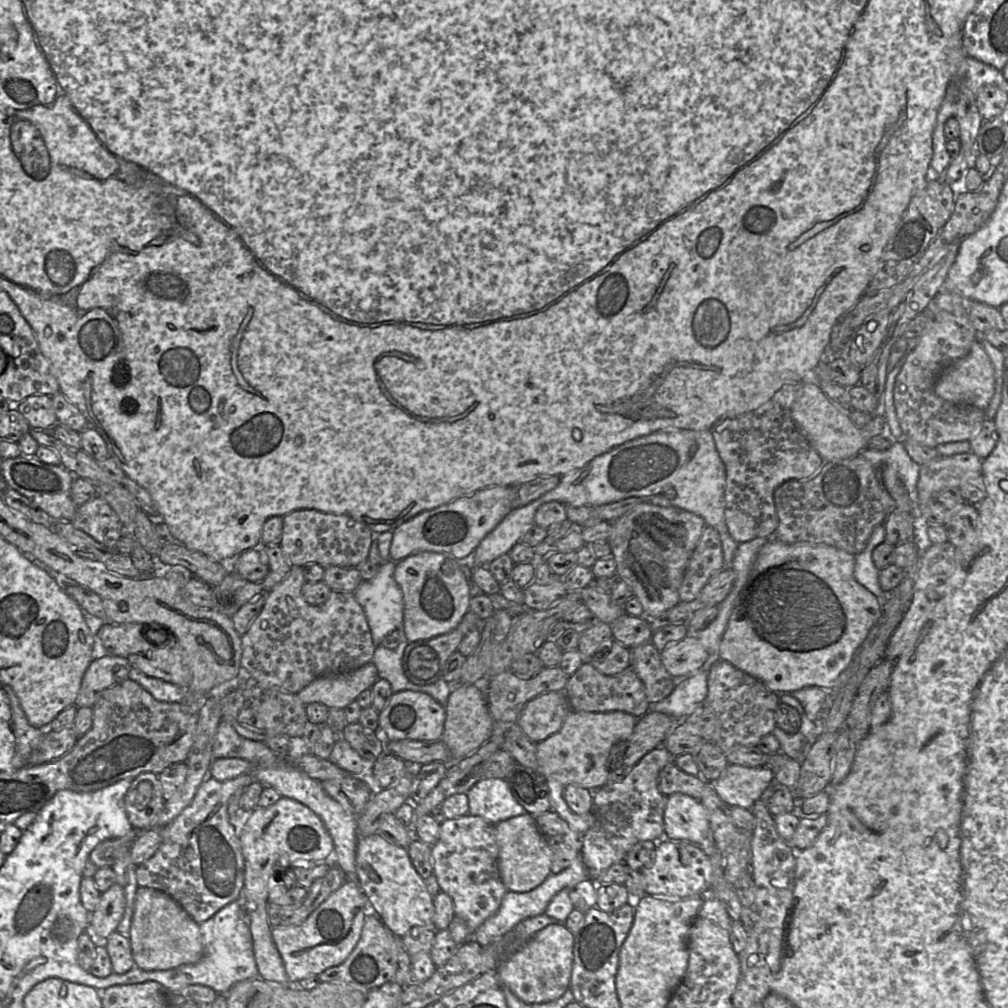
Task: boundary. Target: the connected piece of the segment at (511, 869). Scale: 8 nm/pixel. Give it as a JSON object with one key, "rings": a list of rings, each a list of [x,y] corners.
{"rings":[[[526,813],[495,824],[499,848],[498,867],[507,891],[525,893],[541,885],[552,873],[552,850],[541,833],[535,818]]]}

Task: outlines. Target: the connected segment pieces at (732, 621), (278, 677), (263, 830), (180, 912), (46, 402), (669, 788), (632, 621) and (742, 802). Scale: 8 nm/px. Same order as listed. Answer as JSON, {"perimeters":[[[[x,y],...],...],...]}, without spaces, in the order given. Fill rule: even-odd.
{"perimeters":[[[[774,537],[768,538],[767,542],[759,550],[749,572],[747,581],[730,614],[728,625],[720,641],[718,660],[729,662],[736,668],[757,678],[763,682],[770,691],[775,693],[791,693],[808,686],[819,687],[826,691],[831,691],[841,673],[850,665],[857,649],[863,643],[871,628],[882,617],[882,605],[880,600],[855,579],[854,566],[854,554],[833,546],[805,542],[787,544]]],[[[292,565],[287,576],[277,584],[270,592],[264,593],[265,602],[262,610],[252,621],[247,632],[241,636],[241,659],[240,667],[244,670],[257,684],[264,688],[276,689],[284,693],[297,694],[301,689],[307,686],[314,679],[325,676],[355,670],[372,661],[375,646],[373,643],[371,631],[366,619],[363,608],[354,597],[354,592],[337,592],[331,591],[329,598],[321,605],[310,605],[302,596],[301,589],[306,582],[301,566]]],[[[281,796],[273,805],[266,808],[254,808],[251,811],[250,816],[239,827],[239,841],[244,858],[244,886],[242,896],[236,901],[240,901],[248,916],[258,976],[268,983],[296,986],[296,984],[289,983],[283,960],[272,938],[272,927],[267,915],[269,878],[274,876],[274,879],[281,880],[280,875],[295,862],[309,861],[327,864],[331,860],[332,863],[333,841],[320,818],[307,806],[294,799]]],[[[139,887],[129,933],[135,966],[146,971],[164,971],[195,964],[204,955],[199,924],[171,896],[148,887]]],[[[30,396],[14,406],[26,419],[31,429],[51,430],[58,423],[51,396]]],[[[670,763],[660,771],[658,787],[665,796],[683,793],[700,800],[706,787],[706,781],[700,775],[687,774],[675,763]]],[[[624,613],[611,625],[612,639],[628,649],[651,640],[652,631],[645,617],[634,617]]],[[[728,764],[713,782],[719,798],[730,807],[751,809],[774,779],[768,767]]]]}

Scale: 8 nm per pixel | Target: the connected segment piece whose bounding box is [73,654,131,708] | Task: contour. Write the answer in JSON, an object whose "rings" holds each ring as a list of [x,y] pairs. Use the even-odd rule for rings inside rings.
{"rings":[[[105,654],[92,660],[73,705],[77,708],[92,707],[104,690],[128,679],[130,670],[130,664],[122,657]]]}

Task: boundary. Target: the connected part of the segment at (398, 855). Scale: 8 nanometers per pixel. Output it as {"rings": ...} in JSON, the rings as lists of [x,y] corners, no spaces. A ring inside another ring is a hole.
{"rings":[[[357,834],[355,869],[356,881],[369,906],[395,936],[402,938],[413,927],[434,929],[434,898],[428,892],[425,880],[413,867],[407,848],[396,846],[379,834]]]}

